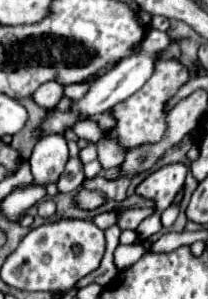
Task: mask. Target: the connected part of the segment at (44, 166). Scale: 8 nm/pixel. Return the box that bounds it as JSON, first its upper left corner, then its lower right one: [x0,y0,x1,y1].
[28,133,70,185]

